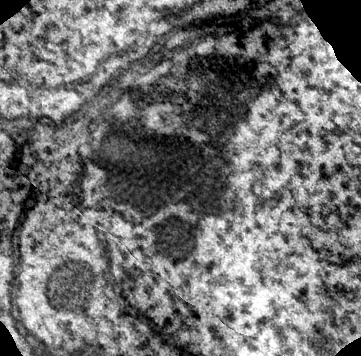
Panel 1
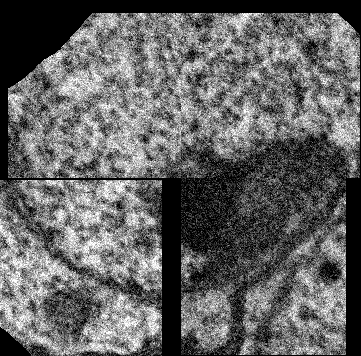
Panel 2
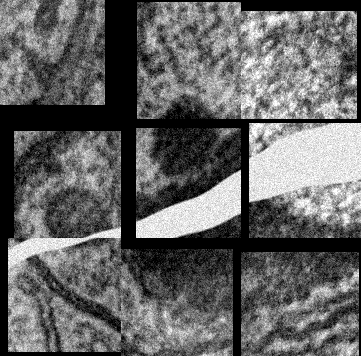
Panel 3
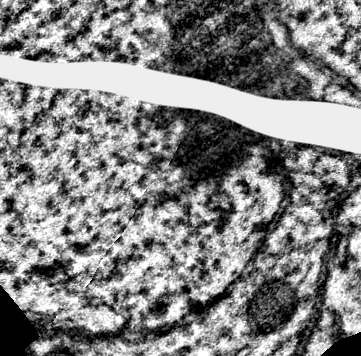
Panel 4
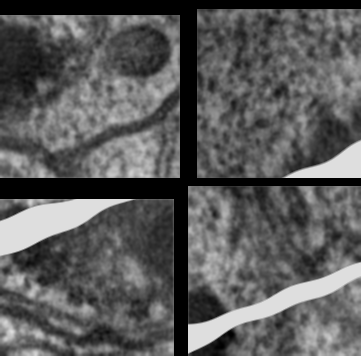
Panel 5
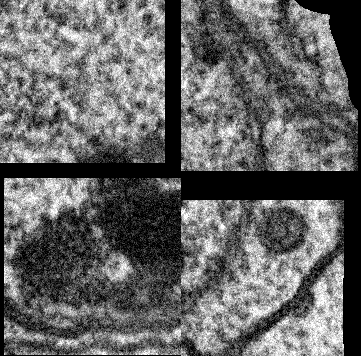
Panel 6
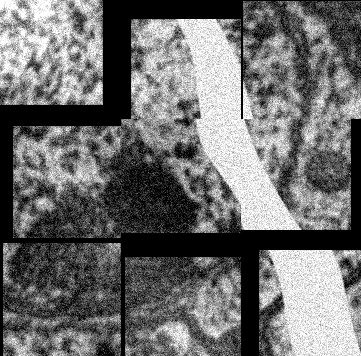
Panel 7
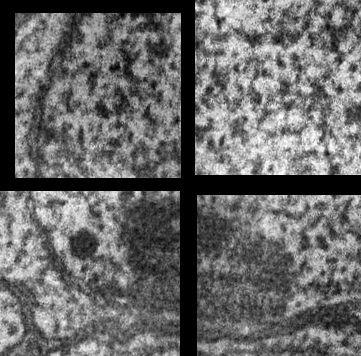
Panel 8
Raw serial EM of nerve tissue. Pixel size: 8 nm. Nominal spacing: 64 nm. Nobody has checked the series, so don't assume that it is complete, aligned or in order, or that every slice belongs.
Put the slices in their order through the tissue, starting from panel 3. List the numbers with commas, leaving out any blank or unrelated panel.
3, 5, 1, 6, 7, 2, 4, 8

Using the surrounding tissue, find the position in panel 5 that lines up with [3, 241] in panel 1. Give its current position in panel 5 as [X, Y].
[168, 126]

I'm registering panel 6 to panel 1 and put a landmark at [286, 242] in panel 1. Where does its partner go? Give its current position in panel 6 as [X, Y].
[65, 79]

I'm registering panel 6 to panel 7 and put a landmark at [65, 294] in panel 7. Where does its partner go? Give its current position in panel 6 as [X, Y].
[82, 315]

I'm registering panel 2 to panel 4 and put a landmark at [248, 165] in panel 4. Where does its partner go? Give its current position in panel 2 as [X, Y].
[196, 255]

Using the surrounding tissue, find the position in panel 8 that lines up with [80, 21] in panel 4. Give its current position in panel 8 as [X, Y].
[318, 144]

